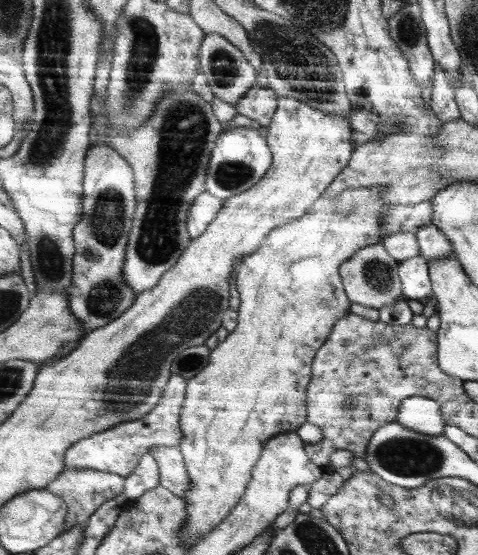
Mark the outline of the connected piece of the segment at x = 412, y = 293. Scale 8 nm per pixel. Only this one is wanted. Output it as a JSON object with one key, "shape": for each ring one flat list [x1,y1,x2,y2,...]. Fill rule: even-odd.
{"shape":[[422,255,399,261,398,271,404,299,420,300,432,295,428,263]]}

